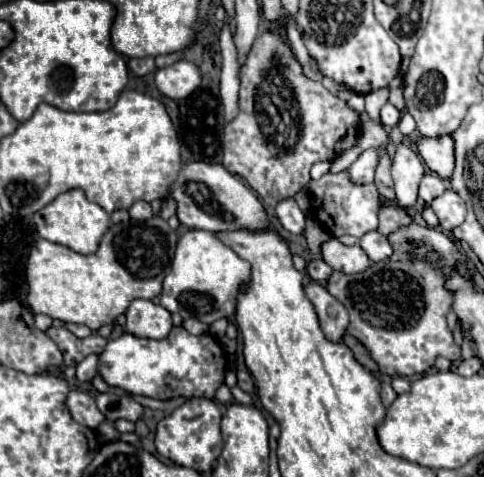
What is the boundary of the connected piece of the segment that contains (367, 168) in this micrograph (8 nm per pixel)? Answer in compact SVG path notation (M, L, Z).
M367 149L359 155L359 159L349 167L353 183L373 183L377 167L377 149Z

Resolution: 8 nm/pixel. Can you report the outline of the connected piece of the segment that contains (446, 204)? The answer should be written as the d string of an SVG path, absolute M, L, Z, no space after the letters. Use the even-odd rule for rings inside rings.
M445 191L443 195L435 197L431 201L431 209L439 219L439 227L445 231L451 231L461 225L467 215L465 201L455 191Z

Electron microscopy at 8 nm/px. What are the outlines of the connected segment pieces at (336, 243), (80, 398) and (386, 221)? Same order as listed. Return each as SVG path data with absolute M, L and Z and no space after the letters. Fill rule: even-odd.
M335 237L321 245L321 253L325 263L341 273L363 273L371 265L369 257L359 245L349 247Z
M73 389L65 401L73 421L77 421L79 425L87 425L91 429L95 429L99 423L105 421L103 413L97 409L95 405L95 399L85 393L85 391L79 391L79 389Z
M383 201L381 211L379 211L379 231L383 235L389 235L395 229L409 225L409 223L411 223L411 217L405 213L405 209L401 209L393 201Z

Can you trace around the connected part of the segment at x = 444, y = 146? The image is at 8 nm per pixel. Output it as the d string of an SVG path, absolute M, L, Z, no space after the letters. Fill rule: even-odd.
M449 135L445 137L419 137L417 139L417 151L423 157L425 165L435 171L439 177L449 179L453 175L453 139Z

